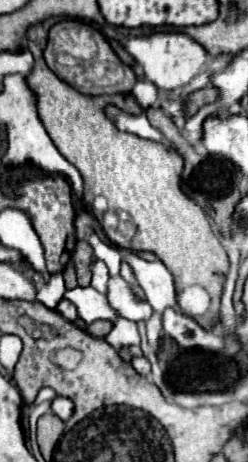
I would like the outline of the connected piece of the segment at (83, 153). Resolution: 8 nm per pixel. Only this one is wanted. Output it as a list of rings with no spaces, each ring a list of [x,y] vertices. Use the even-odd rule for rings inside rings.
[[[42,60],[34,64],[26,82],[38,96],[38,114],[52,142],[60,154],[80,170],[84,178],[84,198],[90,202],[94,196],[104,196],[108,210],[128,212],[136,224],[134,244],[128,248],[134,252],[154,252],[174,276],[178,290],[198,284],[210,294],[212,304],[200,318],[200,324],[204,328],[212,328],[218,322],[222,286],[228,274],[228,256],[220,244],[220,238],[216,238],[210,228],[206,212],[180,188],[180,174],[184,170],[180,154],[170,144],[144,140],[116,128],[104,112],[106,106],[112,104],[134,116],[144,112],[130,94],[84,96],[56,78],[56,74],[52,74]]]

